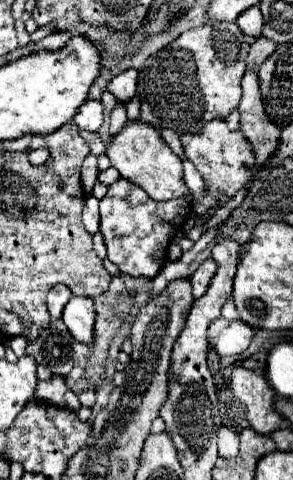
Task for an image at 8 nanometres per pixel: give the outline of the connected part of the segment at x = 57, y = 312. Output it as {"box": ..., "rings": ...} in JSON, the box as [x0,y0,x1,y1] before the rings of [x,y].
{"box":[46,285,72,319],"rings":[[[54,285],[48,291],[46,303],[48,303],[48,311],[50,311],[52,319],[60,319],[62,317],[62,311],[64,311],[66,303],[70,301],[70,297],[72,297],[72,293],[70,293],[70,289],[66,285]]]}

